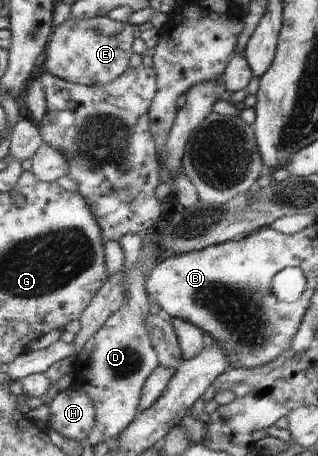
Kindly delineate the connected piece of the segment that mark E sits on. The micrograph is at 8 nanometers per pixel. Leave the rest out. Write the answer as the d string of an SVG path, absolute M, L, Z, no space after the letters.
M108 17L100 18L70 18L66 19L51 35L48 43L43 70L63 78L66 82L88 86L104 86L120 78L130 69L130 56L134 54L135 25L114 21Z

